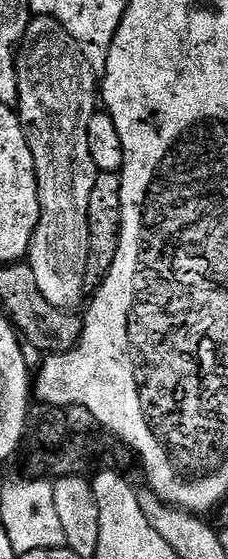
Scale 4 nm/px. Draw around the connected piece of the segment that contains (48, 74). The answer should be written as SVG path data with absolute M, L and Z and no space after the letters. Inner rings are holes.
M36 16L29 23L24 41L21 42L16 53L16 77L18 78L18 115L20 124L24 128L24 133L28 139L30 150L34 154L34 166L36 167L36 181L38 182L38 198L40 199L40 217L38 218L38 226L34 230L34 238L30 242L30 250L26 257L26 263L34 270L34 279L38 282L38 290L42 294L42 298L46 298L46 302L50 302L50 306L62 308L65 310L75 309L75 304L83 298L86 293L86 285L84 275L86 274L86 262L90 255L88 243L90 242L90 226L88 225L88 203L93 200L92 191L94 190L94 182L98 175L94 162L90 158L90 138L86 138L86 130L90 130L90 118L98 111L98 76L92 71L90 62L86 58L86 54L82 54L80 44L57 20L51 20L48 16Z

